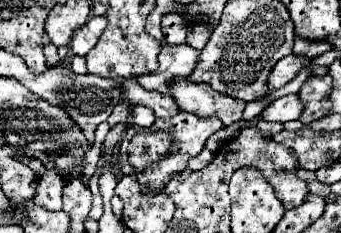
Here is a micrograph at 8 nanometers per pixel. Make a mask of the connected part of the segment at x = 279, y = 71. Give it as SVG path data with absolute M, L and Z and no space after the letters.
M284 56L282 60L276 62L276 66L272 68L270 76L268 76L268 88L270 90L276 90L276 88L282 88L284 84L288 84L298 72L302 66L308 64L308 58L302 58L302 56Z

